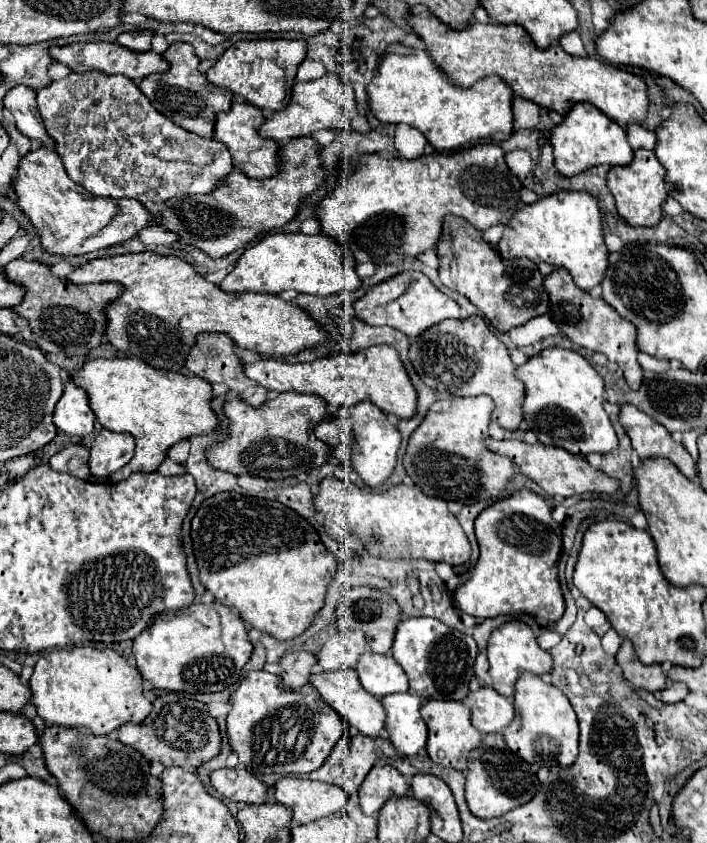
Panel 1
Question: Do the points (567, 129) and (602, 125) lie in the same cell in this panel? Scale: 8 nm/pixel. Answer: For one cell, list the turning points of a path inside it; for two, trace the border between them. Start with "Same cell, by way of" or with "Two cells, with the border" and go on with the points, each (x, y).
Same cell, by way of (594, 131)

